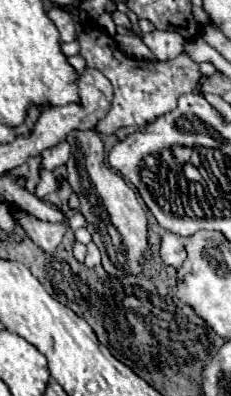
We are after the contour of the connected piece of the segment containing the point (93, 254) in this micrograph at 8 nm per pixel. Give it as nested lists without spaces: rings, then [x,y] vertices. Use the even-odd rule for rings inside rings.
[[[90,242],[86,247],[85,265],[88,267],[97,267],[101,265],[101,253],[99,253],[99,249],[95,249],[95,243]]]

